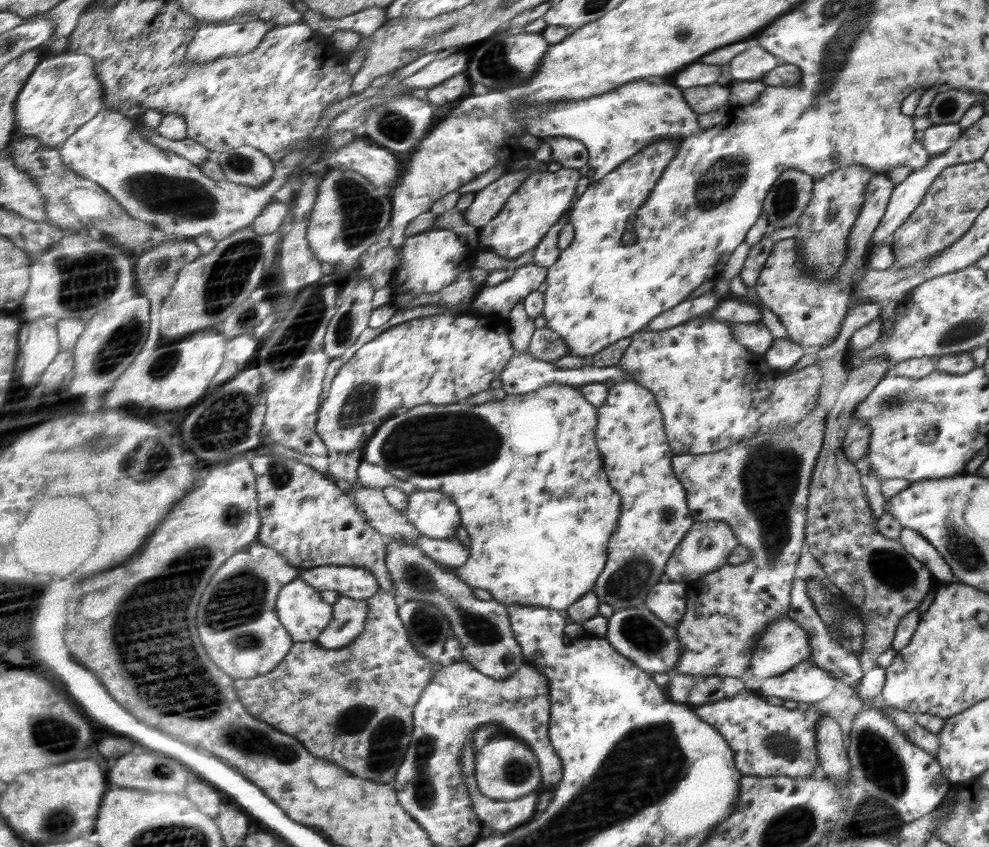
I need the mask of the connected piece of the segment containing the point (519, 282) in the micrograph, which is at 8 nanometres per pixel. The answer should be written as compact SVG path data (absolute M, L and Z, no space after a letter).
M531 261L522 265L511 278L498 286L484 287L476 297L472 311L480 313L498 312L506 317L516 303L523 301L528 294L537 291L548 276L549 267Z

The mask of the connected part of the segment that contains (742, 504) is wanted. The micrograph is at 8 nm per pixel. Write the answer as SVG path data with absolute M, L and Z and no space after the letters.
M834 391L820 394L811 414L788 432L755 433L752 437L716 453L675 455L675 475L687 490L687 508L694 520L726 522L735 531L740 545L751 551L751 558L739 565L724 565L715 574L686 583L687 613L681 624L675 628L680 642L680 657L674 665L673 675L739 678L740 675L747 674L756 644L759 644L756 638L762 628L768 622L775 623L778 619L786 618L788 604L791 604L792 578L796 566L794 562L802 552L812 473L818 464L819 453L823 450L826 438L824 431L827 412L837 397Z

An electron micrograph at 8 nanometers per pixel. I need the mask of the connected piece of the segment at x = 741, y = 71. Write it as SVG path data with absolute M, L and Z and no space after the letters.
M756 46L746 50L744 54L740 54L740 58L736 58L736 62L730 62L730 74L734 76L734 80L756 80L760 81L772 70L783 65L784 62L772 54L768 54L764 48Z

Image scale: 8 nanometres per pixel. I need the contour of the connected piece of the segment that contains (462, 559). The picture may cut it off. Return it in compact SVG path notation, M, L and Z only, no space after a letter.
M420 535L416 545L422 554L453 568L466 564L470 558L470 550L466 550L457 538L446 541Z

